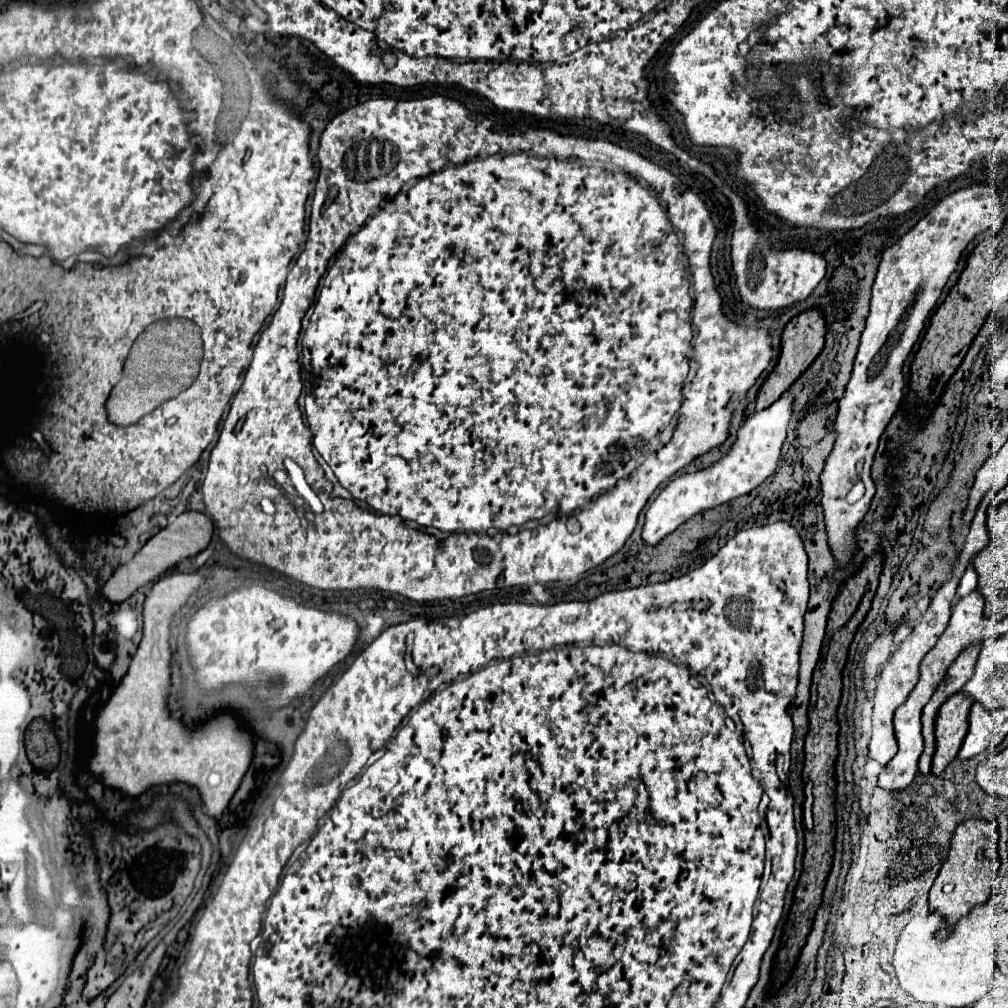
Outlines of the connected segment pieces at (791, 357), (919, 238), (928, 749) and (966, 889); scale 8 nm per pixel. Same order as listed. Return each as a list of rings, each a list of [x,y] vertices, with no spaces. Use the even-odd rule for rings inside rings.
[[[807,309],[803,313],[799,313],[797,317],[793,317],[781,337],[781,357],[777,367],[773,369],[773,373],[767,377],[767,381],[763,383],[757,399],[749,405],[747,413],[755,413],[761,411],[765,407],[769,407],[771,403],[775,403],[775,399],[779,399],[779,395],[783,391],[787,391],[787,387],[791,387],[795,383],[795,379],[807,369],[807,363],[813,363],[813,359],[821,353],[825,345],[825,317],[821,313],[821,309]]]
[[[987,181],[969,185],[967,189],[961,189],[961,191],[953,191],[951,195],[939,199],[935,203],[935,207],[925,217],[921,217],[897,243],[887,247],[881,257],[879,271],[877,271],[877,277],[873,283],[871,311],[867,317],[865,331],[861,335],[861,345],[859,345],[859,353],[855,357],[851,381],[849,381],[845,395],[839,403],[839,413],[837,413],[837,421],[835,421],[837,441],[835,441],[835,447],[833,447],[831,455],[827,457],[825,469],[821,473],[821,485],[823,485],[821,503],[825,509],[829,545],[831,545],[831,551],[841,567],[847,565],[853,557],[855,527],[861,523],[861,519],[867,513],[869,503],[875,495],[875,485],[873,485],[869,473],[871,473],[871,463],[873,463],[873,455],[877,451],[879,437],[883,435],[891,417],[899,411],[901,401],[905,397],[905,379],[901,375],[903,363],[909,357],[915,341],[919,339],[919,333],[925,327],[925,319],[929,317],[929,311],[935,307],[945,283],[949,281],[951,273],[955,271],[961,253],[979,233],[987,231],[989,227],[993,227],[997,223],[1001,211],[1003,211],[1003,207],[1001,207],[999,195],[997,195],[995,187]]]
[[[971,645],[967,651],[963,651],[957,661],[949,667],[945,679],[941,681],[941,685],[937,687],[937,691],[933,693],[933,697],[929,699],[929,703],[923,707],[923,715],[921,715],[921,725],[923,725],[923,753],[919,757],[919,773],[921,775],[929,775],[931,773],[931,759],[935,753],[935,729],[933,729],[933,721],[935,715],[939,711],[939,707],[955,693],[959,693],[959,687],[963,687],[963,683],[967,681],[967,677],[971,677],[971,671],[975,669],[975,659],[979,655],[979,647],[981,645]]]
[[[967,819],[961,821],[951,837],[951,849],[947,861],[943,863],[937,879],[933,881],[929,893],[929,907],[931,911],[943,911],[949,923],[961,919],[973,905],[985,903],[991,895],[991,881],[999,869],[999,851],[997,851],[997,821],[987,819]]]

